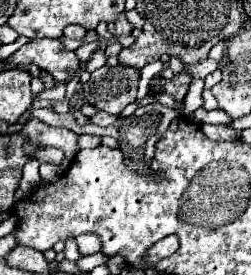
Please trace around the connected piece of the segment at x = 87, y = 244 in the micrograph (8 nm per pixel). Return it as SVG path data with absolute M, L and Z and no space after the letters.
M92 233L78 235L76 243L78 243L78 249L82 255L94 255L94 253L102 251L102 241L98 239L98 235L92 235Z

